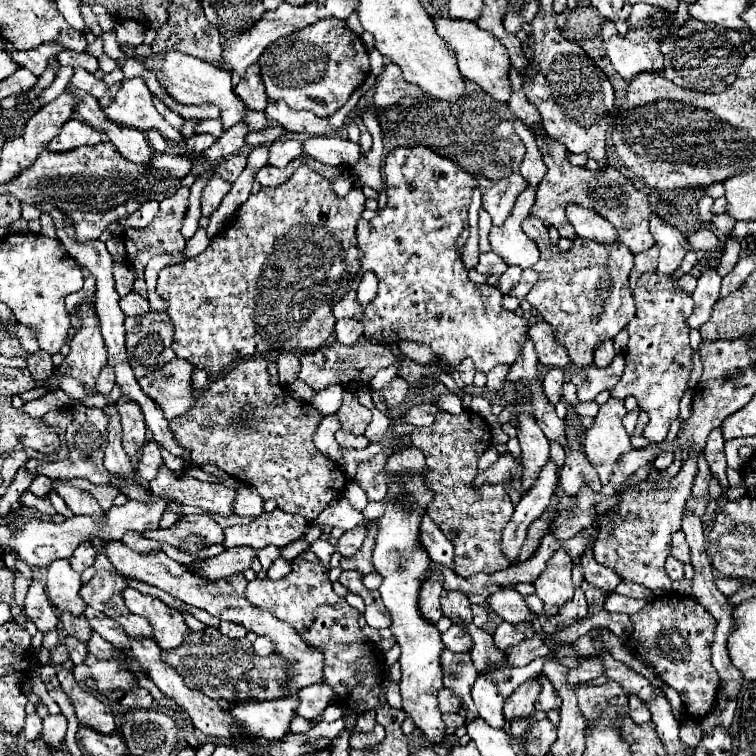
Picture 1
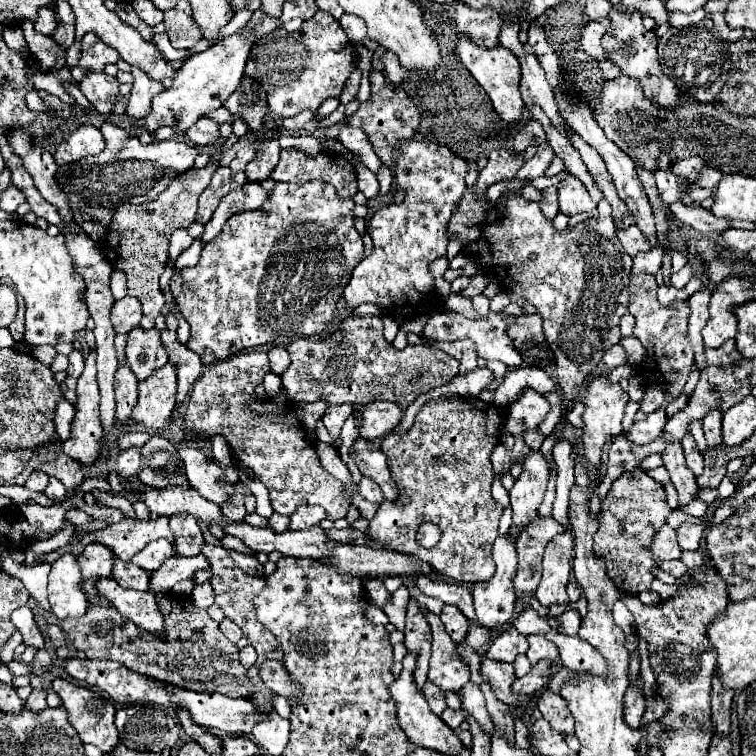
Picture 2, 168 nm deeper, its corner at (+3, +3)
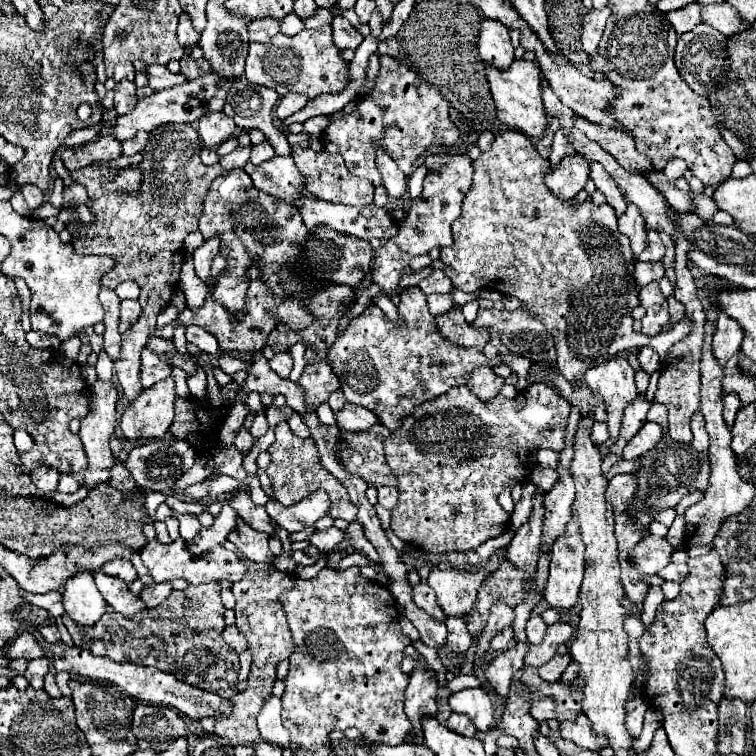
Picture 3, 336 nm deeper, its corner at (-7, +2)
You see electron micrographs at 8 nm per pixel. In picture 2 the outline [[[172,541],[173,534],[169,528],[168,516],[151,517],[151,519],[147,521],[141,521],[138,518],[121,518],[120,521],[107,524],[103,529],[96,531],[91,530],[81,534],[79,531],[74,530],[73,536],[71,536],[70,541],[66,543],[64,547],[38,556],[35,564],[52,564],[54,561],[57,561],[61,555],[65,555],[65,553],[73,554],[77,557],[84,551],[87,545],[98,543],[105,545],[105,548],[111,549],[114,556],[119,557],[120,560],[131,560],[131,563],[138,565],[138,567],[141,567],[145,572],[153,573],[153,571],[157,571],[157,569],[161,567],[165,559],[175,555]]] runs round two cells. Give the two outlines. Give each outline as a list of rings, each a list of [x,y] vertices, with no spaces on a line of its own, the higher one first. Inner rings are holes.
[[[168,516],[151,517],[151,519],[147,521],[141,521],[138,518],[121,518],[120,521],[107,524],[107,526],[103,529],[96,531],[91,530],[87,531],[87,533],[81,534],[79,531],[74,530],[73,536],[71,536],[70,541],[66,543],[64,547],[60,547],[59,549],[55,549],[48,553],[44,553],[44,555],[38,556],[35,564],[52,564],[54,561],[57,561],[61,555],[65,555],[65,553],[73,554],[77,557],[84,551],[87,545],[93,543],[105,545],[105,548],[111,549],[114,556],[119,557],[122,561],[130,561],[130,559],[136,556],[136,553],[141,552],[148,543],[152,543],[153,541],[156,541],[156,539],[160,538],[168,539],[169,542],[173,541],[173,534],[169,528]]]
[[[160,538],[152,543],[148,543],[141,552],[136,553],[136,556],[130,560],[131,563],[138,565],[145,572],[153,573],[153,571],[157,571],[161,567],[165,559],[174,555],[175,552],[172,542],[169,542],[168,539]]]

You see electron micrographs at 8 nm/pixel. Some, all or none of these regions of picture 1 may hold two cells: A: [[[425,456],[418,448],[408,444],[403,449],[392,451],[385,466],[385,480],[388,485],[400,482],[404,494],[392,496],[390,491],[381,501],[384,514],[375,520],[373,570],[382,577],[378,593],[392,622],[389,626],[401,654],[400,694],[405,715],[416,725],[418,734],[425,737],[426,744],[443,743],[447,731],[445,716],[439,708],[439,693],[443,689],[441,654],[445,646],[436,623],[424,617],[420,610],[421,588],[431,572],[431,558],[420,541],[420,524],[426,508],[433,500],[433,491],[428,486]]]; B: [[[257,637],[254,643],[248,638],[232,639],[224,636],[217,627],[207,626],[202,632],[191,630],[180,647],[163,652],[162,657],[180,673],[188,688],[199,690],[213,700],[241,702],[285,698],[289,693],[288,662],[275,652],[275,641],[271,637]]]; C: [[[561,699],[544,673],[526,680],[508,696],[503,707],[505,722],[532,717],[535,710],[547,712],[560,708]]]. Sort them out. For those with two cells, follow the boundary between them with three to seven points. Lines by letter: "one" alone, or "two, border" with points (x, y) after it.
A: one
B: two, border (253, 643), (253, 650), (257, 654), (267, 655), (274, 652)
C: two, border (536, 677), (540, 691), (534, 702), (535, 709)

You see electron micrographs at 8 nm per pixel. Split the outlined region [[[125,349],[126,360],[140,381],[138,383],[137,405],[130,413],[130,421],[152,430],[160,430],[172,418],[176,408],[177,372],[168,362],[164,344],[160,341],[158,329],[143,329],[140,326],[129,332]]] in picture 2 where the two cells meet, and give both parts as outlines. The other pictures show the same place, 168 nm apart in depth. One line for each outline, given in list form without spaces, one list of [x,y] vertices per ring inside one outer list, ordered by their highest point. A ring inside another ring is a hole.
[[[139,326],[128,335],[125,349],[127,363],[135,377],[140,382],[145,381],[168,362],[164,344],[160,341],[160,331]]]
[[[167,362],[138,383],[137,405],[130,413],[130,421],[152,430],[160,430],[172,418],[176,408],[177,372]]]

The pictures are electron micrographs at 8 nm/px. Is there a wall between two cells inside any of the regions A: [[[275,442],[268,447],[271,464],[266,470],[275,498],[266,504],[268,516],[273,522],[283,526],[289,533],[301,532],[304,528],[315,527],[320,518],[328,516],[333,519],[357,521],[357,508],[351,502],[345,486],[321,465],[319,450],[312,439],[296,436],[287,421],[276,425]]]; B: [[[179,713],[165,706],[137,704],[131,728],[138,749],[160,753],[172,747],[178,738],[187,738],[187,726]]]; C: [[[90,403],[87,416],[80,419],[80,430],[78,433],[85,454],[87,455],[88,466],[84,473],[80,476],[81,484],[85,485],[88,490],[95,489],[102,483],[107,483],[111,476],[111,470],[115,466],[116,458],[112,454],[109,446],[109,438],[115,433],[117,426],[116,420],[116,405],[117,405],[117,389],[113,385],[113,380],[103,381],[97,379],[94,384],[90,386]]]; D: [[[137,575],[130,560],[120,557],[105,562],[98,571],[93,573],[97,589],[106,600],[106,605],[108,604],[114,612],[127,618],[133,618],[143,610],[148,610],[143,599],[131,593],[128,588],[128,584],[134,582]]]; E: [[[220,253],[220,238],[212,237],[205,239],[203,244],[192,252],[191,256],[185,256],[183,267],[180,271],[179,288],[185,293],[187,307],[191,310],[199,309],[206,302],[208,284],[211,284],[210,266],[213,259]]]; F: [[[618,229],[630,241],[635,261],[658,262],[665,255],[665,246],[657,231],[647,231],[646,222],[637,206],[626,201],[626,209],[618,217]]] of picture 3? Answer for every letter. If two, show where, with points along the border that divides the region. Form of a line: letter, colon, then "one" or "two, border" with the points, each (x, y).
A: two, border (273, 499), (287, 507), (311, 491), (321, 488), (330, 501), (328, 514)
B: one
C: one
D: two, border (98, 571), (118, 577), (127, 584)
E: two, border (192, 256), (195, 273), (207, 285)
F: two, border (648, 231), (646, 245), (637, 256), (638, 260)

